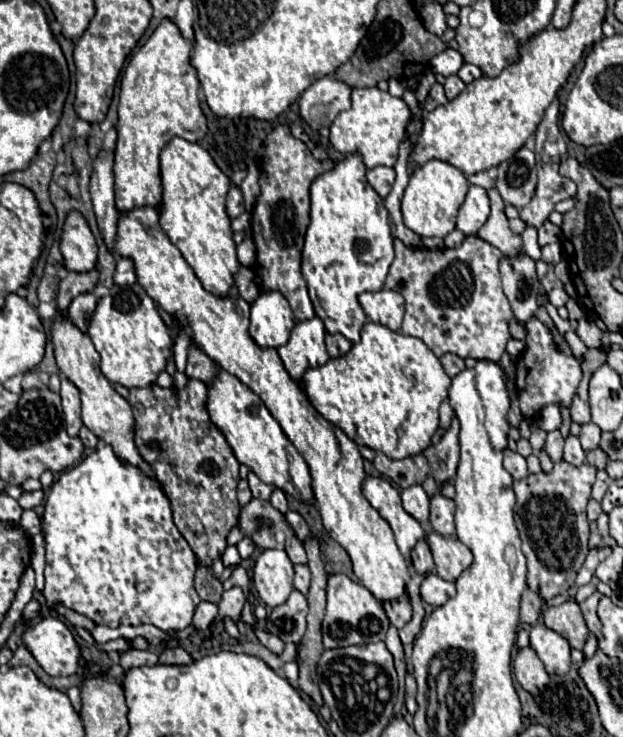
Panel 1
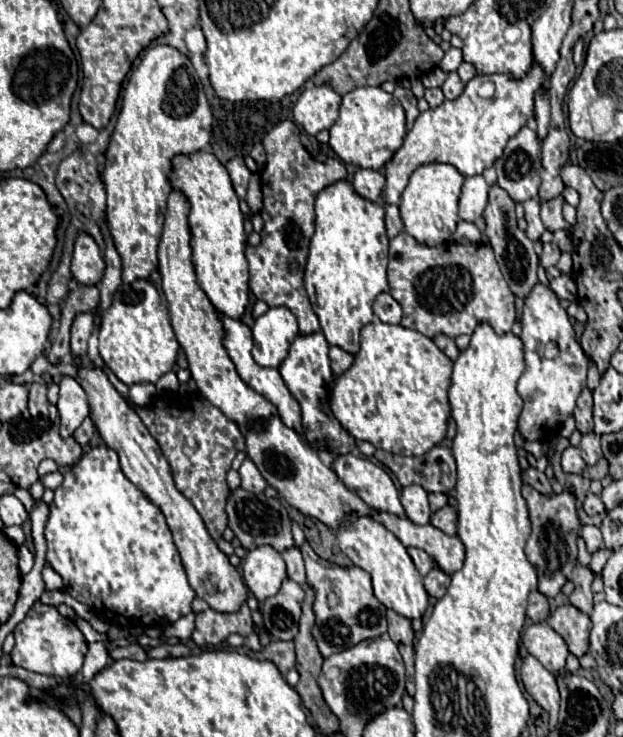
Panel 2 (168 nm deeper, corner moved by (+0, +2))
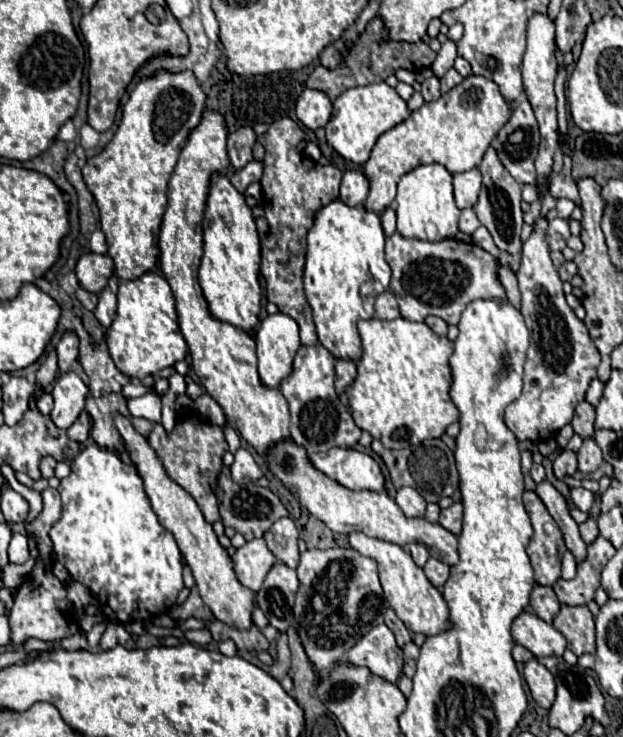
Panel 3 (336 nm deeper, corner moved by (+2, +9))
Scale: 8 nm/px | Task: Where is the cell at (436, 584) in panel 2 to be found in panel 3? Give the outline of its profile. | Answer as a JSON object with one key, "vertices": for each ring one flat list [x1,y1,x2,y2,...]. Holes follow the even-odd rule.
{"vertices":[[430,558,424,566,424,572,426,572,426,578,436,586,436,588,442,588,444,582,448,580,448,572,450,572,450,566,446,566,444,562,436,560,436,558]]}

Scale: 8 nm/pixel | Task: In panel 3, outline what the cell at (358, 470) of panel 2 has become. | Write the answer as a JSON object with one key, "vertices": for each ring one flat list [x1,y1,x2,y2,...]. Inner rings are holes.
{"vertices":[[330,448,326,452,312,454,310,460,326,476,338,480,350,490,384,492,386,480,380,464,364,452,358,452,354,448]]}

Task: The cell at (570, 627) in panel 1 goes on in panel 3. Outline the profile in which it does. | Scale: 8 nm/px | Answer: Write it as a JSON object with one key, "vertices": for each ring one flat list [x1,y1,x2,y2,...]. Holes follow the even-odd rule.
{"vertices":[[562,604,554,618,554,628,568,640,568,648,580,656,594,652,594,616,586,606]]}

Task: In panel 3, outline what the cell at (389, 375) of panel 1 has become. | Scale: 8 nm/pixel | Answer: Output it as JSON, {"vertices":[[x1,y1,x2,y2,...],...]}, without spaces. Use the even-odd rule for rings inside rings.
{"vertices":[[404,318,396,320,362,320,358,324,362,338,362,358,356,362,358,374,356,380,348,386,348,410,360,430,372,434,374,440,380,440,386,448,410,448,428,438,440,438,452,422,458,420,458,408,450,404,450,368,448,358,454,350,448,338,434,334,424,322,410,322]]}

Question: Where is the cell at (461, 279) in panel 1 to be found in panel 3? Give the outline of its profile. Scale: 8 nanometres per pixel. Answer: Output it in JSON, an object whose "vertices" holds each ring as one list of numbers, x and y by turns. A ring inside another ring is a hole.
{"vertices":[[398,232,386,238,386,262,392,268,392,280,390,280,390,292,398,298,400,314,406,320,424,322,426,316,438,316,446,324,458,324,460,314,472,300,496,300,506,302,506,290,502,282,498,280,498,258,482,250,480,246,472,242,462,242,454,238,438,240,438,242,426,242,418,238,404,238]]}

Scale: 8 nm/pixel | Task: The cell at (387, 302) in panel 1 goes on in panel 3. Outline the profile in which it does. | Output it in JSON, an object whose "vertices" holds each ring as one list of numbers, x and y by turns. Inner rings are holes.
{"vertices":[[382,292,378,298,376,298,376,312,374,312,374,318,380,318,380,320,394,320,400,316,400,310,398,310,398,302,396,302,396,296,392,292]]}

